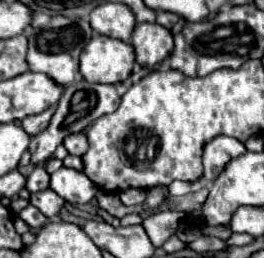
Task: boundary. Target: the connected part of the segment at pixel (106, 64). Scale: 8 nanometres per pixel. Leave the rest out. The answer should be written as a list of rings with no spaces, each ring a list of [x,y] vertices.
[[[95,34],[93,40],[81,52],[81,74],[89,82],[117,84],[125,82],[135,64],[133,46],[109,36]]]

